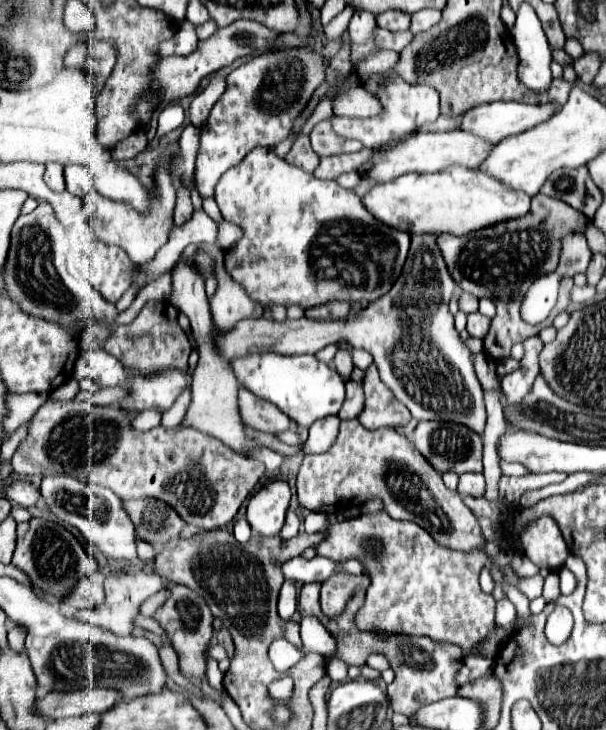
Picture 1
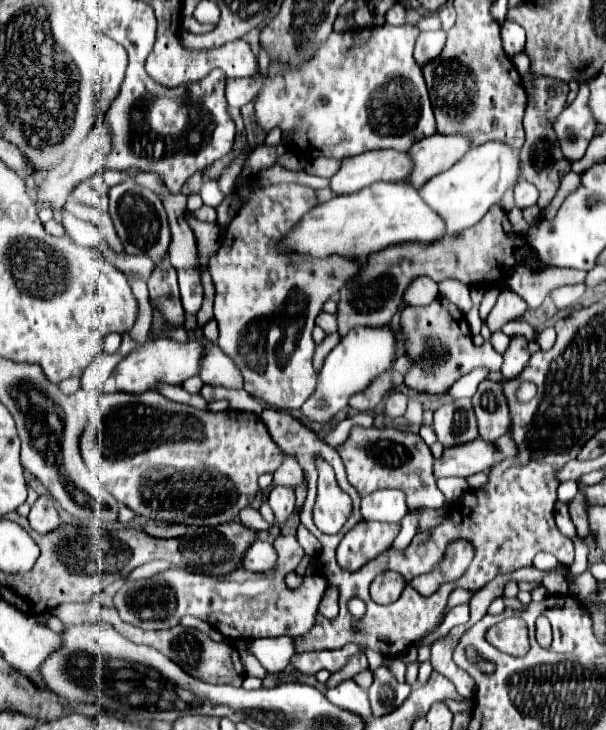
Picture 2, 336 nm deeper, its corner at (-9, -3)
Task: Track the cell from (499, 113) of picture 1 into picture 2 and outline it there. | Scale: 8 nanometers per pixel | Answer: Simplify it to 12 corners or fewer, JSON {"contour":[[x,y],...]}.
{"contour":[[462,135],[416,141],[406,183],[424,185],[470,149]]}

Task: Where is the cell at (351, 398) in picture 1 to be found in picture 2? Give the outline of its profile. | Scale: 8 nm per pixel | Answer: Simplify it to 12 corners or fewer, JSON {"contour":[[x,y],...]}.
{"contour":[[400,391],[386,399],[386,415],[404,415],[408,397]]}

